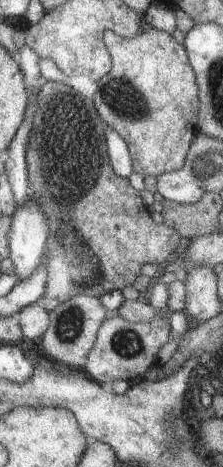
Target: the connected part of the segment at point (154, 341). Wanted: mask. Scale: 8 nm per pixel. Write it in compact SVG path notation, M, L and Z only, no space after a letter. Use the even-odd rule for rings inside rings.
M159 311L159 315L148 323L129 321L117 313L106 318L99 327L94 347L88 353L83 373L106 387L118 379L132 384L144 379L146 370L156 364L160 348L171 340L168 320L164 320L161 313Z

